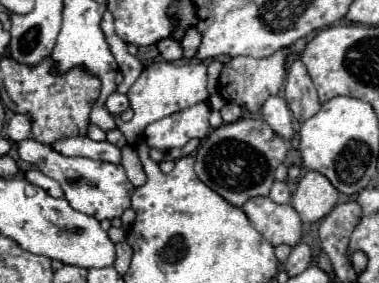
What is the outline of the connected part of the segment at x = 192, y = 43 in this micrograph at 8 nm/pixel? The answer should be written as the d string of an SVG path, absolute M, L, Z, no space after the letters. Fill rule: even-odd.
M186 29L186 35L184 39L180 41L182 49L184 49L184 57L186 59L192 59L196 55L196 49L200 45L200 33L196 29Z

